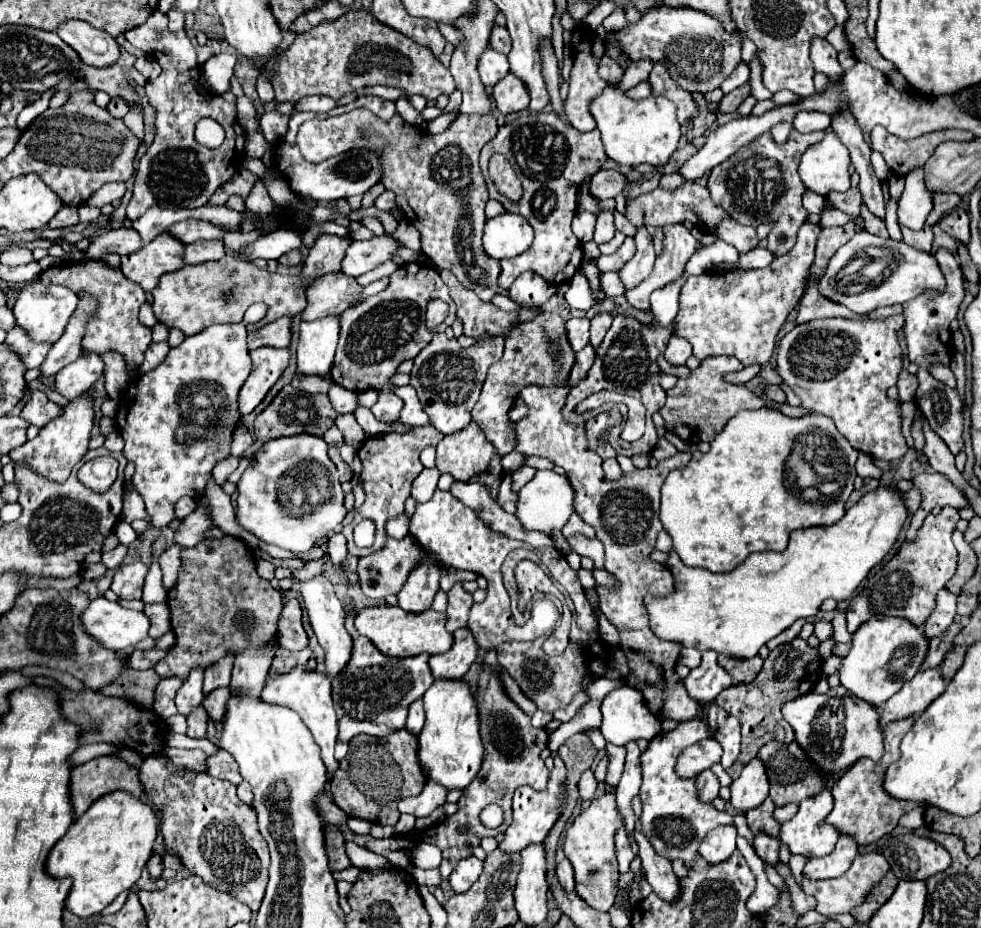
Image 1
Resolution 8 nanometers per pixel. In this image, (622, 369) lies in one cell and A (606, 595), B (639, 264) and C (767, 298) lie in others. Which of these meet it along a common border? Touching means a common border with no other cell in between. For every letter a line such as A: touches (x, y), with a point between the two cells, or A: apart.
A: touches (562, 408)
B: apart
C: touches (675, 326)

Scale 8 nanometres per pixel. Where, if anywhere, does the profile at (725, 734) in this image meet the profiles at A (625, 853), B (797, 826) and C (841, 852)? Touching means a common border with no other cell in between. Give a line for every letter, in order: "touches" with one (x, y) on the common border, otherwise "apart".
A: apart
B: apart
C: apart

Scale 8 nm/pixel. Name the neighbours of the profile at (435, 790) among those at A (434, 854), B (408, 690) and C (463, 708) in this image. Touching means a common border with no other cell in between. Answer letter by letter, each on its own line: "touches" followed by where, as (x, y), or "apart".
A: apart
B: apart
C: touches (440, 783)

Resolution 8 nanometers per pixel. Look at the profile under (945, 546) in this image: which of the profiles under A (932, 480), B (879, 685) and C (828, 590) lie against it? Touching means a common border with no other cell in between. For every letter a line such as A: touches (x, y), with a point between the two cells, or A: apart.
A: touches (918, 529)
B: touches (888, 615)
C: touches (857, 589)

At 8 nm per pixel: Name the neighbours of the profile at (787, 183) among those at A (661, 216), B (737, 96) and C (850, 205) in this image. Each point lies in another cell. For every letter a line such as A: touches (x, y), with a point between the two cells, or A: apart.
A: touches (715, 203)
B: apart
C: apart

